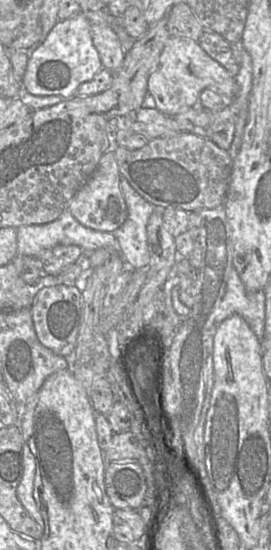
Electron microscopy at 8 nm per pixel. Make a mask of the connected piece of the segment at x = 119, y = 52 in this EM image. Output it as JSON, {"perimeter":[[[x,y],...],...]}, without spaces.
{"perimeter":[[[91,25],[93,44],[99,53],[104,68],[116,71],[123,63],[126,51],[116,32],[105,25]]]}

